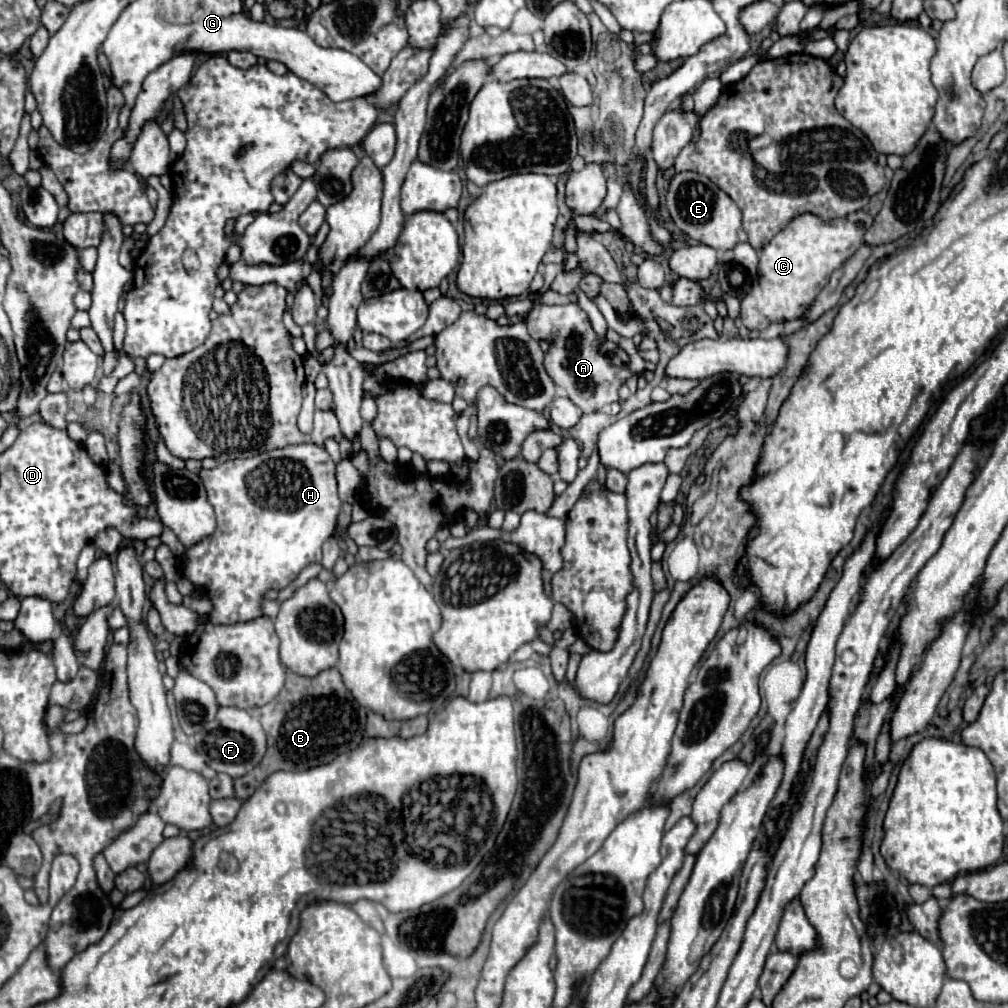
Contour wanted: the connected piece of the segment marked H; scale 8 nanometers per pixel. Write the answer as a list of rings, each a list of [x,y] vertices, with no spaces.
[[[298,444],[268,450],[252,458],[224,462],[212,470],[202,470],[200,478],[208,490],[208,500],[216,510],[218,526],[210,538],[186,550],[188,560],[182,574],[214,602],[214,610],[208,616],[214,624],[254,620],[262,616],[260,602],[264,600],[264,592],[272,588],[286,588],[302,568],[322,560],[322,544],[334,534],[336,518],[342,506],[336,490],[336,464],[324,448],[316,444]]]

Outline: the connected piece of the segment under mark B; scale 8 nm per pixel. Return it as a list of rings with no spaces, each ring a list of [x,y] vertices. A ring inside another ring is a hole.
[[[336,668],[324,670],[314,678],[304,678],[288,670],[286,684],[276,700],[262,708],[254,708],[256,716],[268,734],[268,750],[264,760],[246,776],[234,780],[236,798],[246,800],[260,788],[260,784],[278,770],[304,770],[332,762],[338,754],[352,750],[360,744],[366,726],[366,708],[346,690]]]

